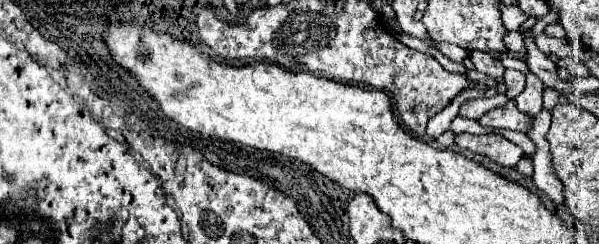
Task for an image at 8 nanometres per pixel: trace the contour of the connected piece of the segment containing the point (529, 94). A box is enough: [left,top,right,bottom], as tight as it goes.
[516,72,544,116]

